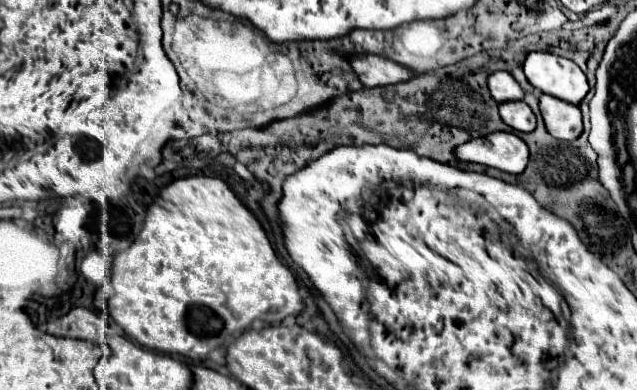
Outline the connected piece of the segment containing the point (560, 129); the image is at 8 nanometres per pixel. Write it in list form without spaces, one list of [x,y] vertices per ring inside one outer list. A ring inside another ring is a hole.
[[[541,94],[539,110],[545,120],[547,132],[557,140],[575,140],[583,132],[581,110],[575,104],[559,100],[555,96]]]

